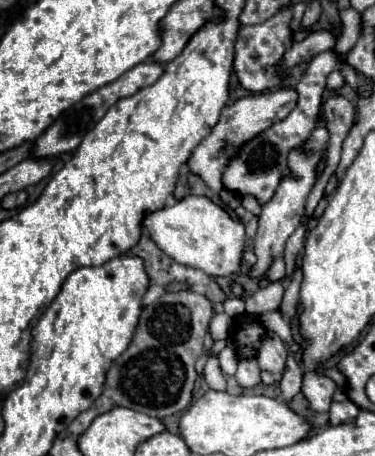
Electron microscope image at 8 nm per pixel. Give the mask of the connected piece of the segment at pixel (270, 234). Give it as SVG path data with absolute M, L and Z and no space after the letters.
M318 127L310 135L308 143L302 149L294 149L288 155L288 165L290 165L292 173L278 185L274 197L262 207L262 213L258 215L258 233L254 239L254 253L256 253L258 261L248 271L248 275L252 279L264 277L266 271L270 269L272 261L284 255L284 245L286 245L288 237L296 231L296 227L300 225L300 219L304 215L304 203L306 203L306 197L308 197L312 185L316 183L316 165L318 165L320 157L326 155L326 147L328 147L326 143L328 143L328 131L324 127Z

